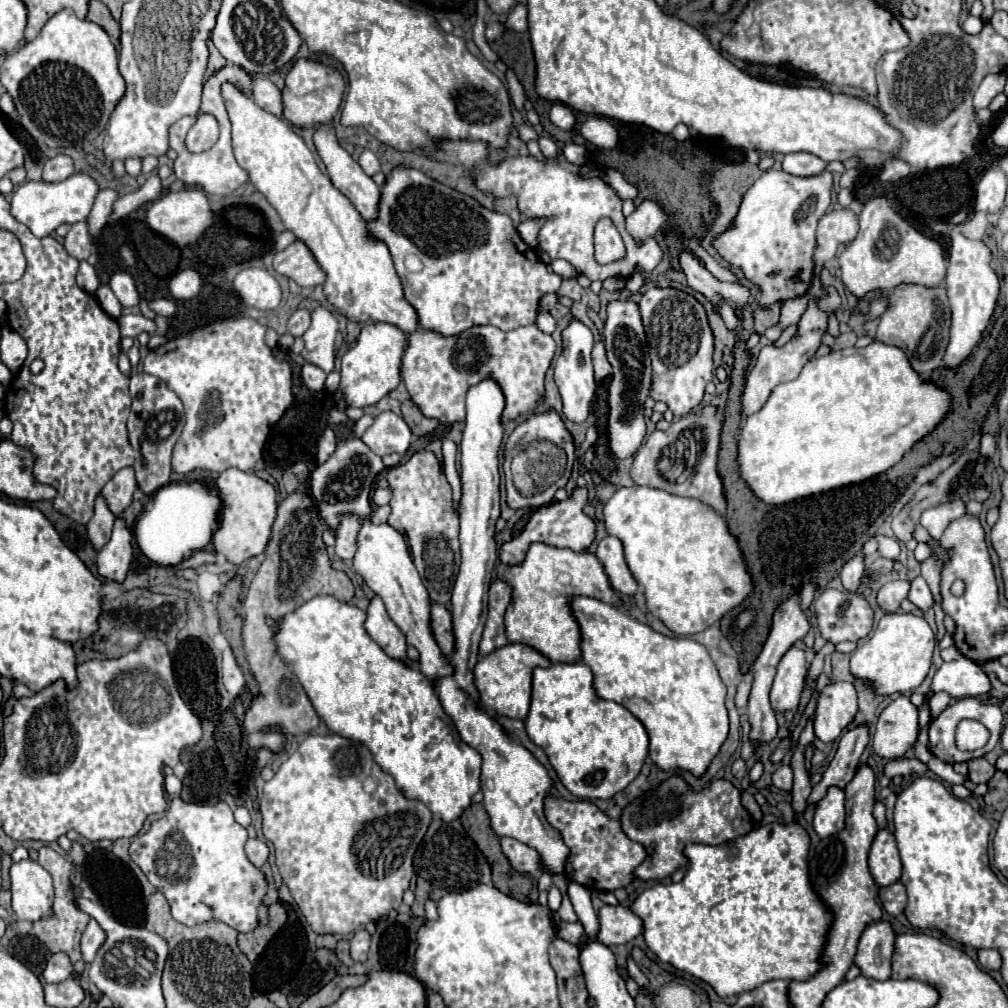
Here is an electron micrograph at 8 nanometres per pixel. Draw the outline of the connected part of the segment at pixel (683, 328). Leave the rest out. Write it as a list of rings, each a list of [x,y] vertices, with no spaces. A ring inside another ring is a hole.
[[[650,288],[640,300],[642,324],[652,358],[652,390],[654,400],[664,402],[676,418],[694,412],[702,398],[704,388],[714,376],[712,352],[714,336],[706,320],[704,306],[694,296],[672,288]]]

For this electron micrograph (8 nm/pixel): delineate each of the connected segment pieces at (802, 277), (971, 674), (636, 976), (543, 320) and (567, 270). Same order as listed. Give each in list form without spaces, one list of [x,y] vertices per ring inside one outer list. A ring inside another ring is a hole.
[[[768,170],[764,172],[742,196],[738,214],[732,226],[714,236],[712,246],[716,252],[732,266],[744,272],[744,278],[750,280],[760,288],[760,306],[770,308],[772,304],[784,304],[786,300],[804,296],[812,284],[814,276],[814,250],[816,250],[816,224],[820,216],[830,206],[830,188],[832,188],[832,174],[826,170],[820,176],[810,178],[796,178],[782,170]],[[778,270],[778,276],[770,276],[770,272]]]
[[[958,658],[952,662],[944,662],[926,692],[926,702],[936,692],[948,692],[952,698],[968,698],[968,696],[984,696],[990,692],[990,680],[986,672],[968,658]]]
[[[628,958],[626,969],[630,978],[632,978],[632,980],[642,988],[642,990],[648,988],[648,976],[646,976],[638,966],[636,966],[636,962],[634,962],[632,958]]]
[[[540,312],[540,314],[538,314],[538,318],[536,318],[536,326],[538,326],[542,332],[552,334],[552,332],[554,332],[556,322],[554,322],[554,318],[550,316],[550,312]]]
[[[556,259],[551,262],[552,270],[559,274],[563,280],[573,279],[577,275],[575,268],[566,260]]]

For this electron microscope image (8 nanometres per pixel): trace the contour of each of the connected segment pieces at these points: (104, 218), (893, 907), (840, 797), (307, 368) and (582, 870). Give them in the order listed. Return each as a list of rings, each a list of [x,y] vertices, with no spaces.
[[[102,190],[96,196],[96,202],[92,206],[92,212],[88,216],[88,230],[92,234],[92,238],[98,238],[100,230],[104,228],[104,224],[108,222],[108,214],[112,210],[112,204],[116,202],[116,192],[114,190]]]
[[[896,882],[888,888],[880,888],[880,898],[882,898],[882,906],[888,914],[902,914],[906,908],[906,890],[902,886],[902,882]]]
[[[828,788],[826,798],[816,804],[814,830],[820,838],[828,838],[828,836],[844,830],[844,822],[846,822],[844,790]]]
[[[306,362],[306,364],[302,366],[302,380],[304,380],[304,384],[306,384],[306,388],[308,388],[310,392],[320,392],[320,390],[324,388],[326,372],[320,370],[318,366]]]
[[[550,796],[546,798],[544,812],[548,822],[556,830],[560,830],[564,844],[570,848],[568,872],[578,884],[592,890],[612,892],[632,882],[634,868],[646,858],[646,850],[638,842],[626,838],[626,834],[620,828],[620,822],[612,822],[602,810],[598,810],[588,800],[568,802],[564,798]]]

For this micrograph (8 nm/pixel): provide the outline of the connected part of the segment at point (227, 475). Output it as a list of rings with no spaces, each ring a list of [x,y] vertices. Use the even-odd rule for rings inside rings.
[[[236,468],[224,470],[214,480],[214,488],[218,490],[218,496],[222,500],[220,528],[214,532],[212,538],[214,550],[224,554],[232,564],[242,564],[252,556],[264,554],[276,518],[276,490],[268,482],[258,478],[254,472],[242,472]]]

